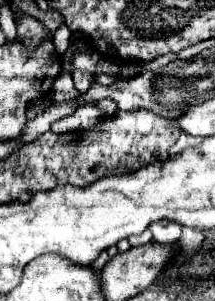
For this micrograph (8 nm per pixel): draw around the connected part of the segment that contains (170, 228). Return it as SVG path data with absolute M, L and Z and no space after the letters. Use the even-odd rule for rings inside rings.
M172 219L154 221L148 229L152 231L152 235L158 243L172 243L172 241L178 241L178 237L182 235L182 225Z

